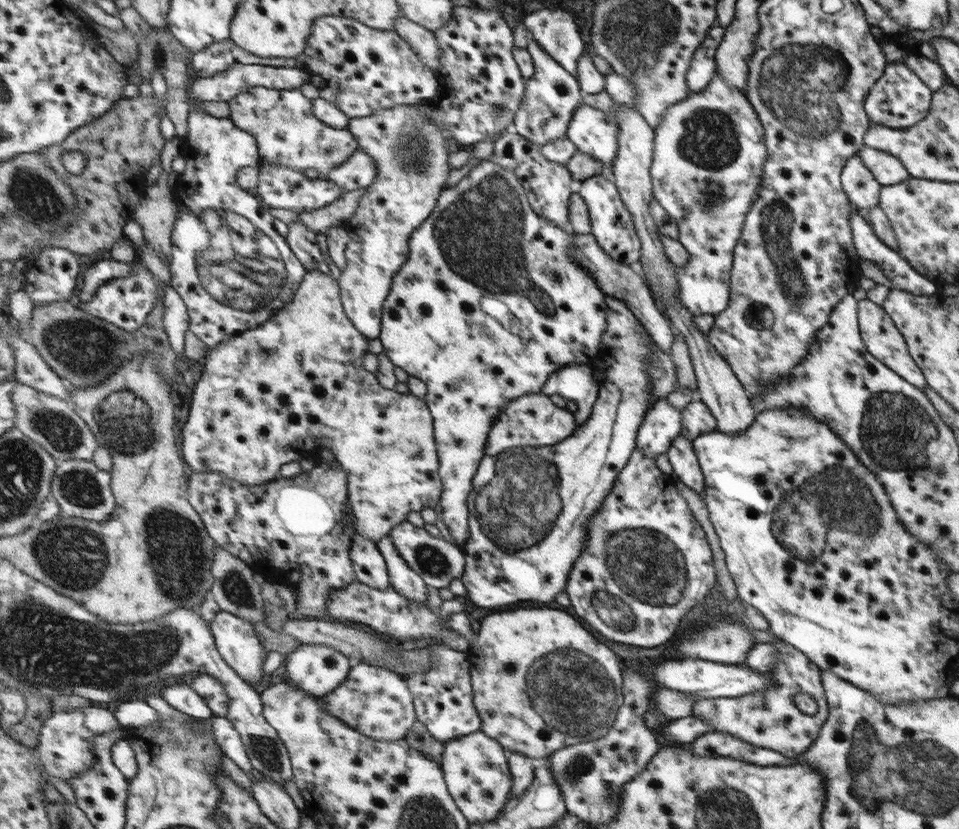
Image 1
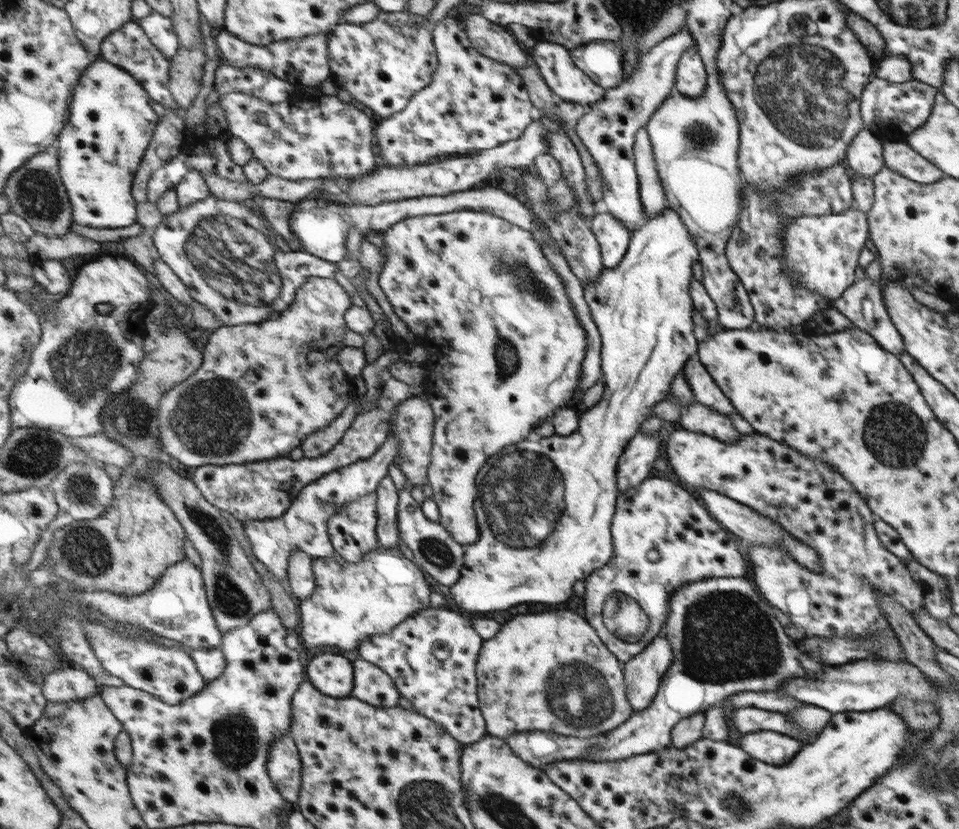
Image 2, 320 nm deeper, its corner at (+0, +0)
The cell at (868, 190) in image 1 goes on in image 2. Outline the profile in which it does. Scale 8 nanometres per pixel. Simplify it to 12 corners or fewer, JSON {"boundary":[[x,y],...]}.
{"boundary":[[861,129],[848,147],[849,174],[871,179],[884,164],[882,142]]}

